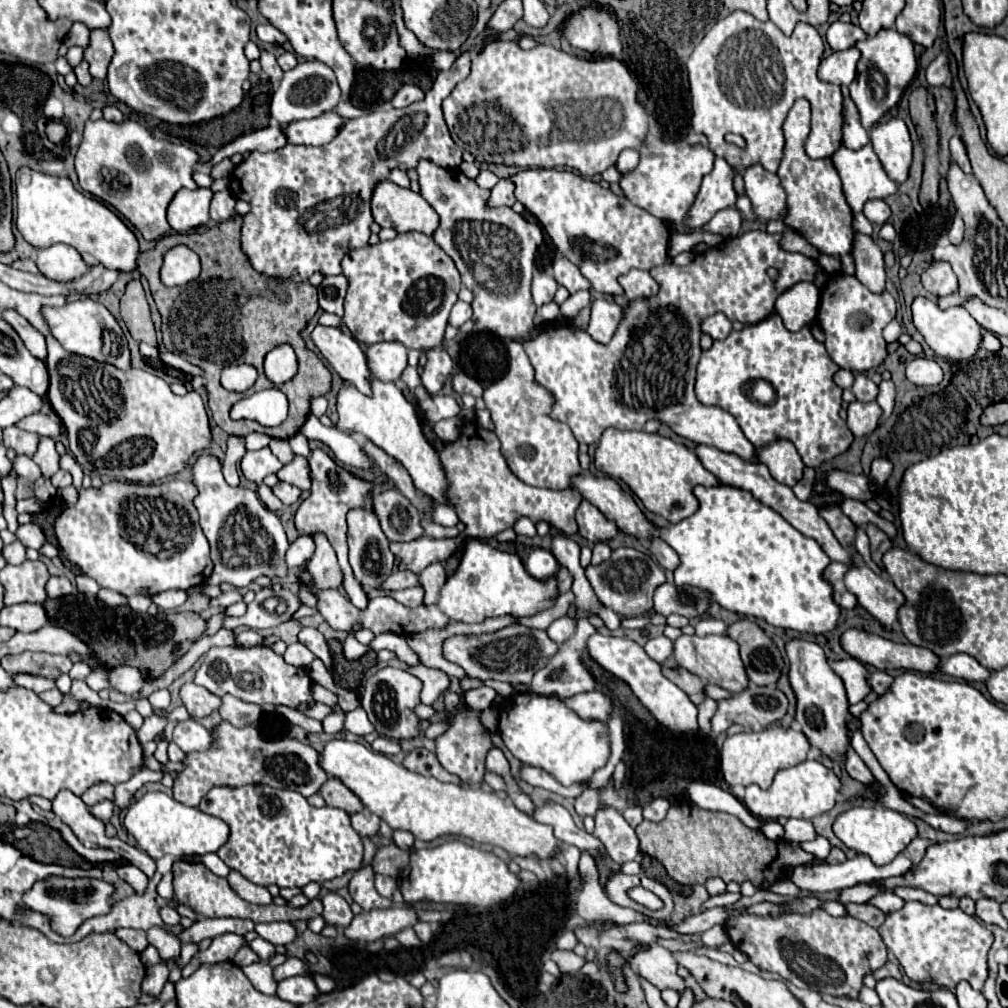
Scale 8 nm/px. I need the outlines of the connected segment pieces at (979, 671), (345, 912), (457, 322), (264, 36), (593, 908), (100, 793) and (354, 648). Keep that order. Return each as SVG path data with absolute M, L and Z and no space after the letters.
M958 653L958 655L952 655L948 659L942 659L940 661L940 671L954 677L954 679L964 679L964 681L970 681L970 683L976 683L976 681L988 681L992 671L982 667L974 657L966 655L966 653Z
M328 893L324 899L322 899L322 905L324 905L324 911L322 911L322 919L326 921L326 925L332 925L336 929L346 929L352 921L352 911L348 907L348 903L336 895L336 893Z
M456 301L456 305L454 305L452 311L450 311L448 323L450 323L452 327L460 327L460 325L464 325L470 317L472 317L472 307L470 307L468 303L464 303L464 301Z
M270 23L256 25L256 35L260 41L268 41L268 43L284 43L286 41L286 37Z
M582 855L578 863L578 871L582 877L582 891L578 893L574 901L574 915L582 917L588 923L600 923L600 921L614 921L614 923L632 923L632 921L648 921L656 925L654 921L638 915L632 909L618 907L612 903L606 893L602 891L598 883L598 867L590 859L590 855Z
M98 783L82 793L82 801L84 801L86 805L94 805L94 803L98 803L98 801L102 801L102 799L114 801L114 792L115 788L113 785L108 783Z
M350 633L348 639L344 641L344 657L346 657L348 661L356 661L356 659L360 659L366 651L368 651L368 647L362 645L362 643L358 643L356 639L352 639L352 633Z

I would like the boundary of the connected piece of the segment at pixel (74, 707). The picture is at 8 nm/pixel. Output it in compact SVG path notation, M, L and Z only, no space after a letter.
M69 694L64 696L64 701L58 707L52 707L52 711L56 713L76 712L79 710L80 702L75 701Z

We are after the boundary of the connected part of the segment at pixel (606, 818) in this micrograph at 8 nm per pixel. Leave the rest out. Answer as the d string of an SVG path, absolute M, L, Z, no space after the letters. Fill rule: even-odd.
M602 809L602 811L598 811L598 815L594 819L596 819L594 837L602 841L608 857L614 863L622 865L622 863L638 857L638 853L640 853L638 837L636 837L634 829L626 823L626 819L622 819L622 815L618 815L618 811Z

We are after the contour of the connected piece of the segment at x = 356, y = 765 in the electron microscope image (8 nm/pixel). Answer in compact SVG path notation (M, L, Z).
M332 739L324 747L320 765L326 773L338 777L348 789L352 789L364 807L386 821L392 829L410 831L420 841L434 841L442 835L468 837L478 843L502 847L506 853L516 857L536 857L538 861L548 863L552 873L558 877L566 873L560 861L560 843L550 827L518 811L508 799L486 793L480 787L442 783L434 777L412 773L390 761L386 755L346 739Z

